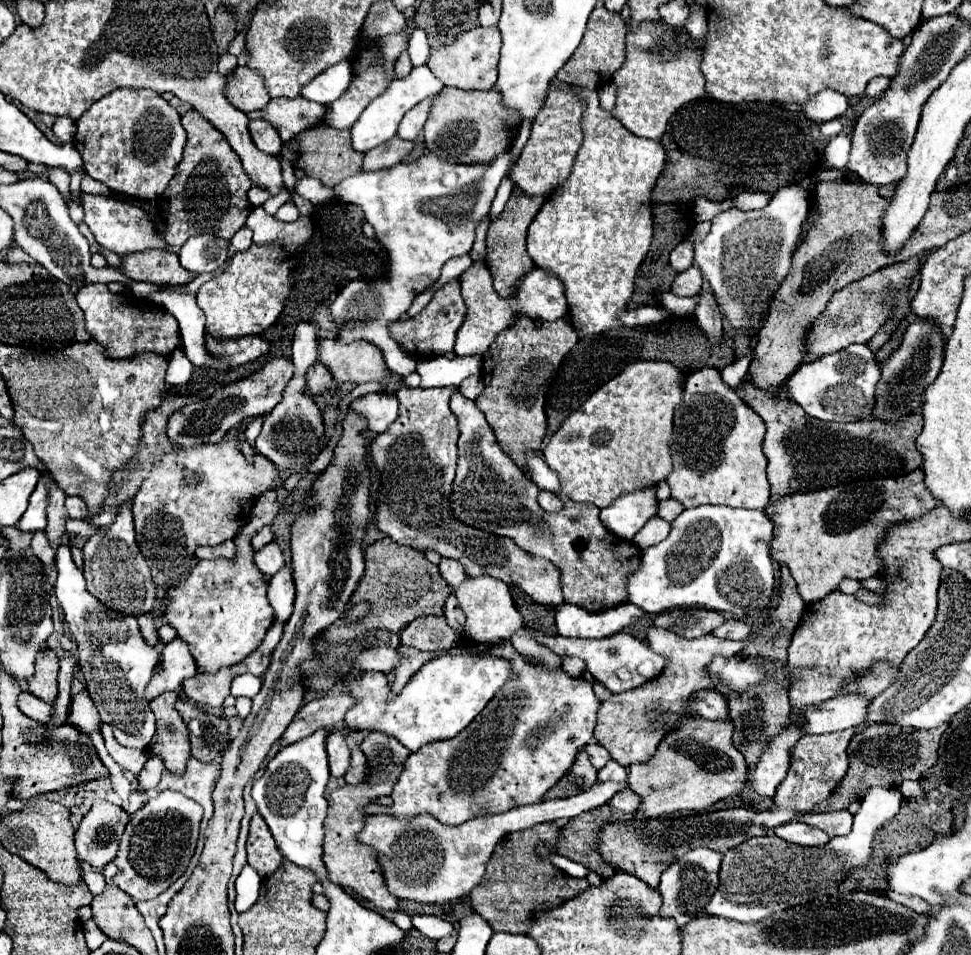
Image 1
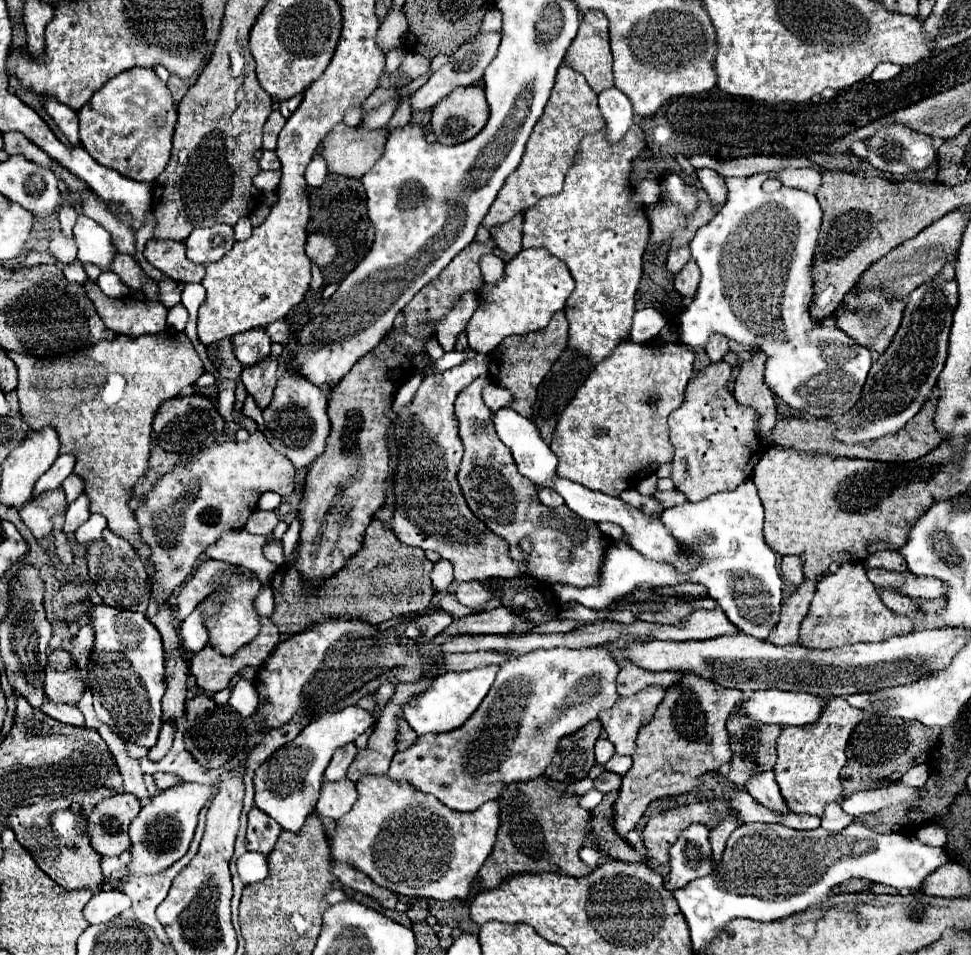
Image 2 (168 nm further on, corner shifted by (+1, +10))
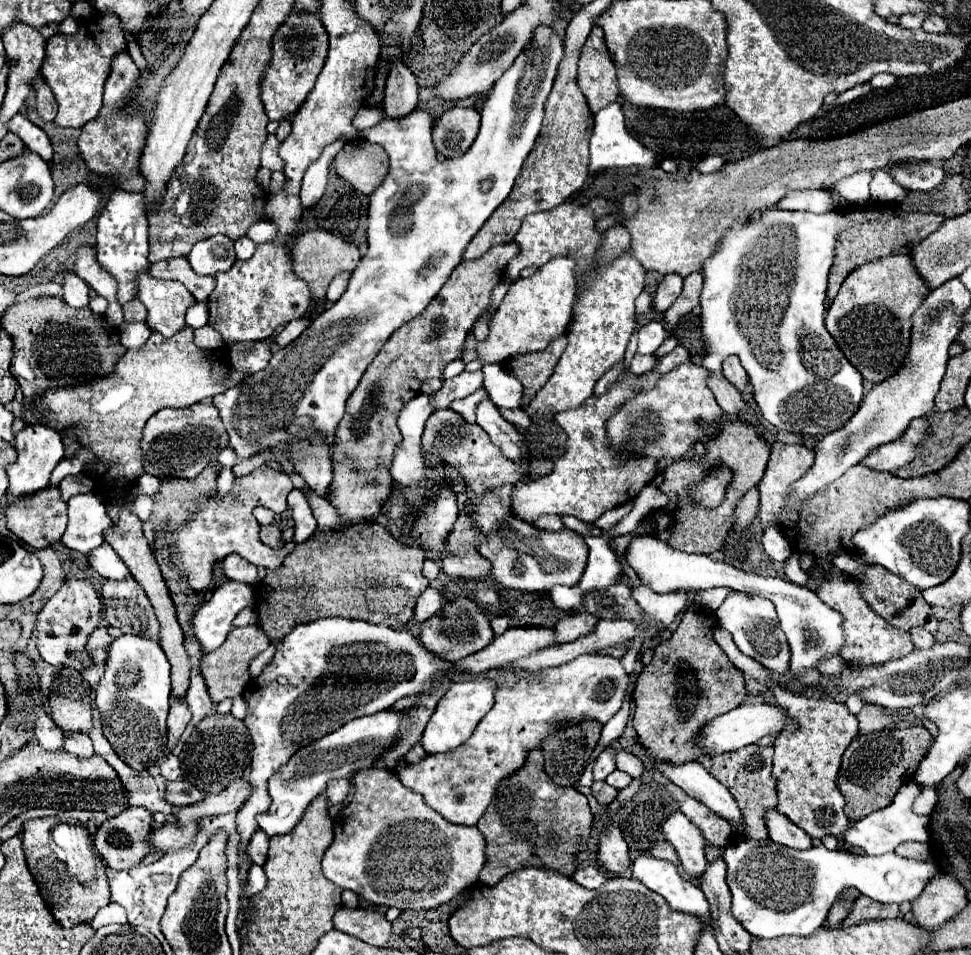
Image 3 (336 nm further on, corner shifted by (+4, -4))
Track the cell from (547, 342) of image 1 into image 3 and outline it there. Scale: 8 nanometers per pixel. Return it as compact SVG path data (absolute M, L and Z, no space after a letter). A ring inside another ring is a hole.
M559 336L543 352L521 354L521 356L513 356L503 362L503 368L511 370L525 384L523 402L531 400L541 390L541 386L545 386L545 382L549 380L549 376L553 374L557 362L559 362L561 354L565 352L565 346L567 346L567 338Z

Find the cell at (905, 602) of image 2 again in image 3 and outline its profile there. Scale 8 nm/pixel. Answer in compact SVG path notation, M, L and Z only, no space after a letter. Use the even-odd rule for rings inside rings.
M913 628L913 630L909 630L909 634L911 634L911 640L915 642L917 648L925 648L927 650L927 648L933 648L933 644L935 644L935 638L923 628Z

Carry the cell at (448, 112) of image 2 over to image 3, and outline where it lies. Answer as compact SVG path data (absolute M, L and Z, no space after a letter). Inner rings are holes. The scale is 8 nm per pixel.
M455 106L447 110L433 128L433 144L447 158L465 154L479 132L479 112Z

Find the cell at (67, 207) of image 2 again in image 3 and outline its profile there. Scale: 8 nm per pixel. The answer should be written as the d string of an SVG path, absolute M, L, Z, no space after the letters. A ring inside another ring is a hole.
M65 272L63 274L63 280L65 280L63 282L63 288L65 288L63 300L71 308L85 308L89 304L89 286L85 284L85 280L81 280L73 272Z

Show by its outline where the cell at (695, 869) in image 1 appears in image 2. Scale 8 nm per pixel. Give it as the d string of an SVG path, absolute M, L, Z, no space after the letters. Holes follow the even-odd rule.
M702 824L688 826L678 842L670 848L668 876L664 888L674 892L688 886L692 880L712 872L712 850L708 842L708 828Z

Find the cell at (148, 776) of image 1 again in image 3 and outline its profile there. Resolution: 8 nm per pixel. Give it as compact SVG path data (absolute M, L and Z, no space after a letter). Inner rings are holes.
M173 698L171 700L171 710L169 710L169 718L167 718L167 728L169 728L169 750L175 748L177 740L181 738L185 726L191 720L191 712L185 700Z

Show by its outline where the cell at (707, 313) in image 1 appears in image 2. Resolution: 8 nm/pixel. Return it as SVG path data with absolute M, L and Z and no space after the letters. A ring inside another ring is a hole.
M712 334L708 344L706 344L706 352L710 356L710 362L720 362L722 356L728 352L728 338L720 336L720 334Z

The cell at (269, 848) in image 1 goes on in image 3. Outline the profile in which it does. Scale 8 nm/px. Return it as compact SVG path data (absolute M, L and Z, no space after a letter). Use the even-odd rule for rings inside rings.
M257 830L257 832L253 834L253 840L249 842L249 848L247 848L249 858L251 858L255 864L263 866L265 860L267 860L267 850L269 850L269 838L267 838L261 830Z

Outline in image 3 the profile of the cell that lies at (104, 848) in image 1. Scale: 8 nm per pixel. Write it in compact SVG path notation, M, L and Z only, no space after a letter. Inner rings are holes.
M127 808L115 818L109 818L101 824L95 834L95 848L103 856L103 860L113 870L127 870L137 866L149 854L149 834L151 834L153 814L145 808Z

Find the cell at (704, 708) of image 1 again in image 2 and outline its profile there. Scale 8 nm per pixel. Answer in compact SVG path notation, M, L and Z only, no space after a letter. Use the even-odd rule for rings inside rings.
M614 656L614 658L620 664L620 674L618 674L618 680L616 680L620 696L632 696L638 690L642 690L646 684L648 686L658 684L658 686L670 688L670 686L678 684L684 676L680 672L646 672L646 670L632 666L626 658L620 658L620 656Z

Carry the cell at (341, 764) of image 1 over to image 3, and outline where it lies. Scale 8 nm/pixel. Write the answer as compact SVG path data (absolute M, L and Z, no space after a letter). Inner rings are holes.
M339 778L339 780L331 780L327 784L327 790L325 790L327 798L329 798L329 804L341 804L345 802L347 794L349 794L349 780L345 778Z

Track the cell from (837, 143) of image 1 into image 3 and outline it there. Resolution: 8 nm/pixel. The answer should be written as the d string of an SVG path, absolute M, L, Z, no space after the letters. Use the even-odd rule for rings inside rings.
M875 170L871 180L871 200L875 202L903 202L909 190L899 186L885 170Z

